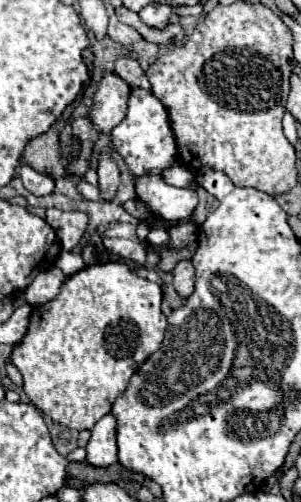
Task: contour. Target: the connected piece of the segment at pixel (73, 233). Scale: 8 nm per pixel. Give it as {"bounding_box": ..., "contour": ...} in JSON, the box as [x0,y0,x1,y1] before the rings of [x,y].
{"bounding_box":[45,209,87,251],"contour":[[[49,209],[45,221],[55,229],[61,249],[65,249],[65,251],[71,251],[87,229],[85,213],[65,213],[59,209]]]}

